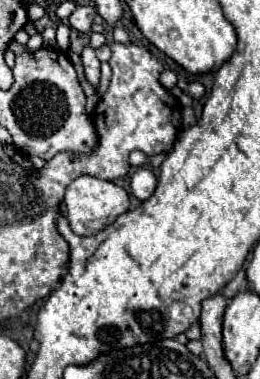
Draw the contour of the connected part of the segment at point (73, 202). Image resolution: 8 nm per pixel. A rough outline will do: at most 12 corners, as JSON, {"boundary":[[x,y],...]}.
{"boundary":[[91,175],[65,193],[77,235],[95,235],[131,205],[123,187]]}

